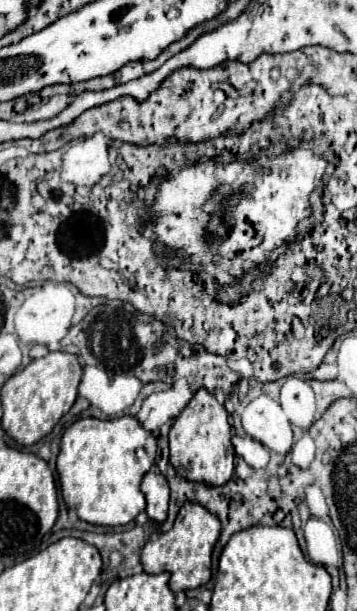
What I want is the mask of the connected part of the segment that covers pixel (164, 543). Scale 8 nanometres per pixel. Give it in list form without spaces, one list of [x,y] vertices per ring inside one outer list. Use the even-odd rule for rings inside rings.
[[[185,502],[177,514],[173,528],[155,540],[149,540],[143,546],[141,564],[147,574],[169,572],[171,574],[169,588],[173,592],[199,588],[199,586],[207,584],[211,578],[211,554],[213,554],[215,542],[219,538],[219,532],[221,532],[221,526],[219,526],[219,518],[215,518],[215,514],[211,514],[207,508],[203,508],[195,502]]]

